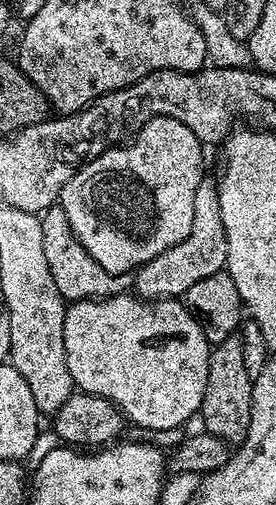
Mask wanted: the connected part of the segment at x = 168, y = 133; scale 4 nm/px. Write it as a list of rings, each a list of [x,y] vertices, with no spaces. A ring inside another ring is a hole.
[[[153,116],[151,122],[139,129],[132,142],[106,148],[103,154],[83,165],[70,178],[60,194],[59,206],[67,214],[74,238],[95,262],[99,262],[99,266],[103,266],[103,270],[113,276],[132,273],[191,234],[195,190],[199,190],[199,182],[203,179],[201,151],[201,141],[187,130],[187,126],[183,126],[183,122],[175,122],[175,118],[166,116]]]

